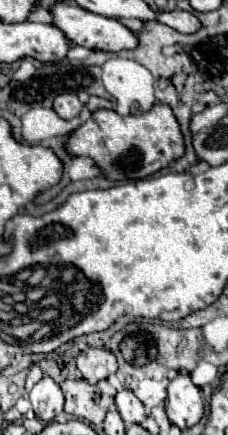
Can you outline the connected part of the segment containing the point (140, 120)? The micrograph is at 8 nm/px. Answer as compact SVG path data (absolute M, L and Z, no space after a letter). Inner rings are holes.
M155 104L149 112L137 116L121 116L113 110L95 110L87 122L69 134L65 150L71 156L89 156L95 166L101 168L103 176L113 182L125 178L147 178L185 154L179 124L167 104ZM127 158L135 158L131 168L125 168L123 164Z

